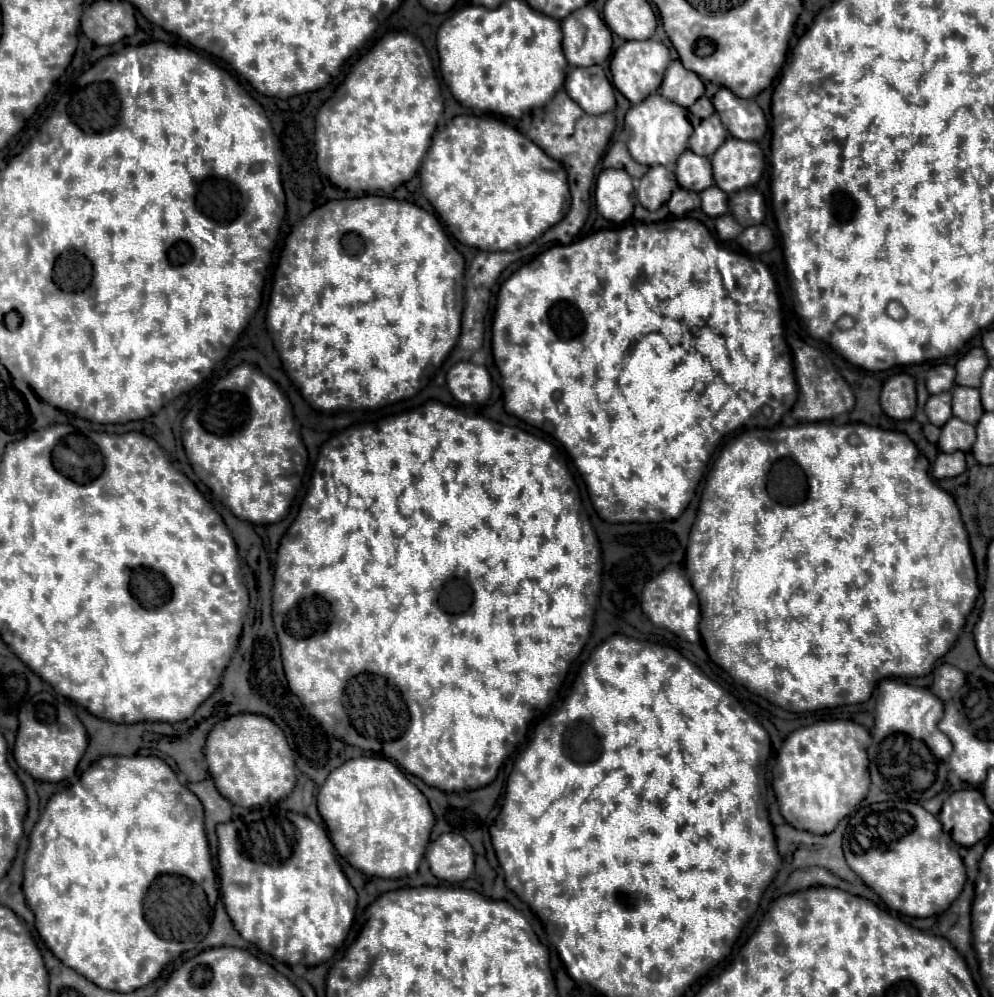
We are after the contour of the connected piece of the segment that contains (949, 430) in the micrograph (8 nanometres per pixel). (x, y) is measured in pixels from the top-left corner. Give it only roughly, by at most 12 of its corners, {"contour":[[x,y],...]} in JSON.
{"contour":[[950,418],[942,426],[942,452],[968,452],[976,440],[972,424]]}

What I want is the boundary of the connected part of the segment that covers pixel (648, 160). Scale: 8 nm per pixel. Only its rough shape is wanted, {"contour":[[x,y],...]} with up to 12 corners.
{"contour":[[650,94],[626,112],[628,152],[674,164],[703,120]]}

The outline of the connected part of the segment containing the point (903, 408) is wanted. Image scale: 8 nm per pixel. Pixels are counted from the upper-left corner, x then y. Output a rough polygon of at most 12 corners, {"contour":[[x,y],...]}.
{"contour":[[890,376],[880,406],[890,418],[912,418],[914,378]]}

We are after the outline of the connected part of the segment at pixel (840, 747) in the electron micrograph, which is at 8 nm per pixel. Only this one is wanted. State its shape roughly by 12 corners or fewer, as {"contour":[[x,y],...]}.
{"contour":[[816,722],[784,740],[784,820],[830,834],[868,794],[868,730]]}

